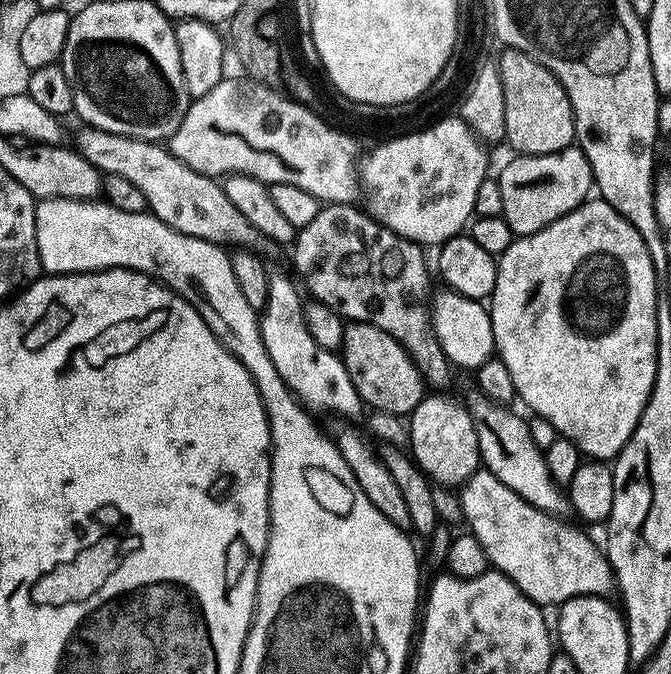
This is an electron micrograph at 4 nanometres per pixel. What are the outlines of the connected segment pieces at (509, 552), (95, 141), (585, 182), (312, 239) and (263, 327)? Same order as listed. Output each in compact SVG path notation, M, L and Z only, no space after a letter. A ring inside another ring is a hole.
M487 470L475 472L467 482L459 489L460 492L460 512L464 515L464 520L468 523L467 531L478 538L478 543L482 545L482 550L486 550L486 558L489 565L495 571L502 573L526 598L530 598L541 606L559 606L575 596L603 596L611 597L617 591L616 574L612 571L605 549L600 548L580 529L572 524L567 524L567 519L559 516L552 516L549 512L538 510L530 506L510 486L503 482L498 482L494 474Z
M81 127L74 147L104 176L118 174L127 178L133 186L142 190L153 216L158 217L166 226L194 238L209 240L212 244L229 246L236 244L237 249L256 253L261 258L268 258L274 251L270 238L266 238L242 213L226 198L223 183L213 177L204 176L198 170L186 166L173 152L168 151L163 143L155 140L143 140L122 134L110 134L106 130Z
M578 146L563 148L554 154L542 154L541 156L522 156L519 154L511 157L513 160L498 173L498 179L502 186L502 210L504 221L510 226L513 237L529 236L570 214L579 204L589 199L594 188L590 162L586 154Z
M325 203L323 205L323 207L321 207L320 213L318 213L315 216L315 218L313 218L310 221L310 226L306 226L305 228L299 229L299 231L297 231L296 239L295 239L294 243L291 245L290 251L292 251L292 264L293 264L294 267L296 267L297 273L295 272L295 275L297 277L299 277L299 279L302 281L302 284L303 284L302 279L304 279L305 285L303 284L303 287L306 289L306 292L307 292L306 287L308 287L308 292L309 292L310 295L312 295L312 296L309 296L309 297L311 297L311 299L313 301L315 301L315 303L321 304L322 306L328 306L330 308L330 310L334 310L335 312L337 312L337 314L339 314L339 316L344 317L345 321L359 322L359 323L362 323L362 324L373 324L374 326L378 326L379 328L381 328L382 330L386 330L386 334L390 334L394 339L396 339L397 342L400 343L400 345L402 347L404 347L404 349L406 350L406 354L410 354L412 356L412 359L415 360L417 364L419 364L421 372L424 373L424 383L425 383L425 385L427 385L427 387L429 389L431 389L431 391L433 393L444 394L444 393L447 393L449 391L448 387L450 387L451 384L452 384L452 372L454 373L454 366L446 358L446 354L442 350L442 346L440 345L440 343L438 342L438 338L434 334L434 326L432 325L432 310L431 310L431 307L430 307L430 297L433 295L434 287L432 288L432 280L431 280L430 277L428 277L428 264L427 264L426 261L424 261L425 249L423 247L421 247L421 245L414 243L413 240L407 240L406 238L402 238L398 234L394 234L384 224L378 223L378 221L376 219L374 219L373 216L369 216L367 211L365 211L365 209L363 207L357 206L355 203L350 203L350 204L329 204L329 203Z
M273 271L268 278L266 306L259 313L260 333L262 342L266 342L266 354L270 354L278 374L282 374L282 382L286 382L292 395L305 408L316 414L337 412L336 416L340 418L356 418L352 416L358 415L362 409L358 390L354 390L354 382L350 382L350 374L346 374L343 359L314 342L314 337L306 326L305 301L300 300L301 289L297 281L289 276Z

